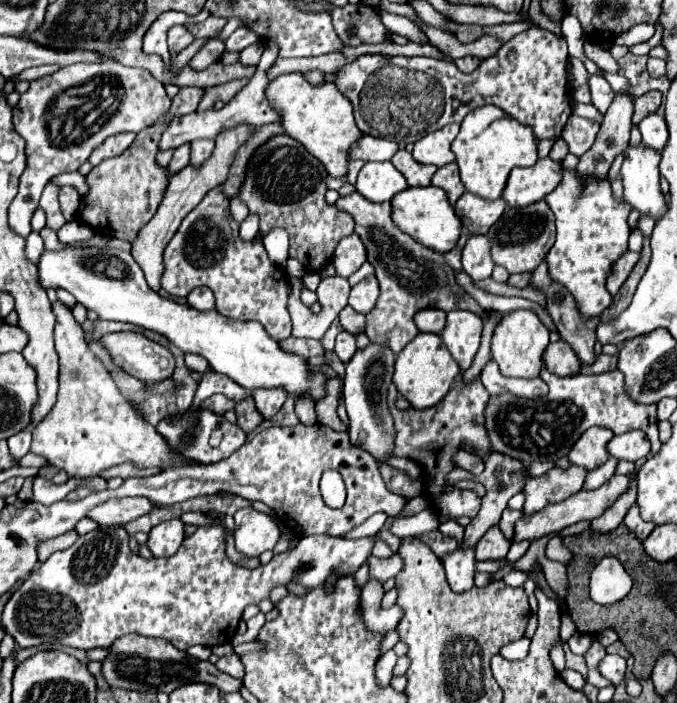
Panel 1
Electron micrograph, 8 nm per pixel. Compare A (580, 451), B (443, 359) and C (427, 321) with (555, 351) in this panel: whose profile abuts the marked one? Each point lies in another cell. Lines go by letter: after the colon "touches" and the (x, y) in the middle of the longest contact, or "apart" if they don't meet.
A: apart
B: apart
C: apart

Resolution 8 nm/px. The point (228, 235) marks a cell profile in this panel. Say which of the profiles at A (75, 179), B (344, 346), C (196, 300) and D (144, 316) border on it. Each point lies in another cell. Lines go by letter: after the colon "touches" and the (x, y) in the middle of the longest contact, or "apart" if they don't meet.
A: apart
B: apart
C: touches (208, 289)
D: touches (248, 320)

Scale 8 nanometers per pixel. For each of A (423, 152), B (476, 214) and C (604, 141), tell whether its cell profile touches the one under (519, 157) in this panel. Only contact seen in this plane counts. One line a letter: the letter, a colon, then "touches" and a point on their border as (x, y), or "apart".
A: touches (451, 143)
B: touches (482, 196)
C: apart

